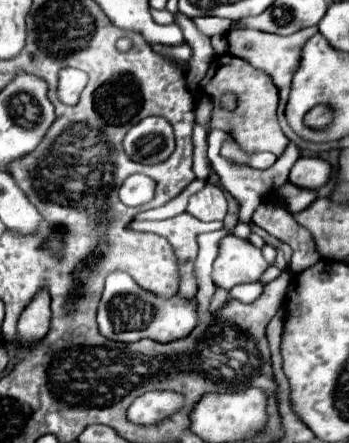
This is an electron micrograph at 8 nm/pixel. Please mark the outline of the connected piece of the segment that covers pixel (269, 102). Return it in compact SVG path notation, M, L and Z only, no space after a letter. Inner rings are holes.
M226 57L220 59L216 63L212 63L212 67L208 69L208 73L202 77L200 87L204 89L204 93L214 101L214 111L210 115L210 129L230 129L230 133L234 133L234 139L239 143L242 149L246 149L246 153L258 153L258 151L269 151L276 156L280 156L286 149L289 139L282 133L277 119L278 106L278 89L272 83L270 75L254 69L250 63L240 61L238 57ZM222 91L232 91L238 97L238 107L236 111L228 113L220 109L218 97Z

